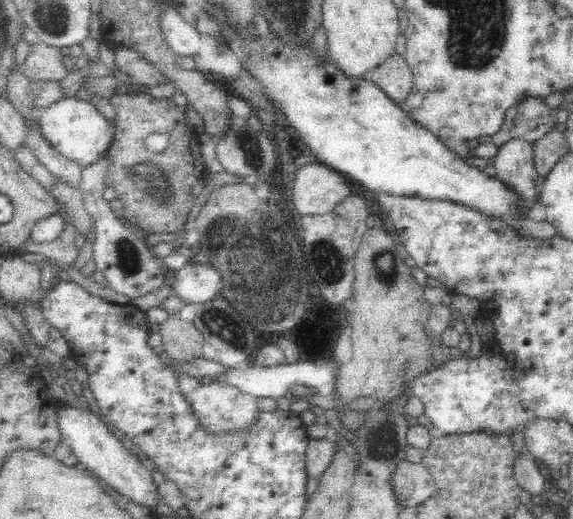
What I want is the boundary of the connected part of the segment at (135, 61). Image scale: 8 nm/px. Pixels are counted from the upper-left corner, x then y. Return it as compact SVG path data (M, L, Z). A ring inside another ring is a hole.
M119 47L115 52L116 65L122 72L128 74L138 86L146 85L149 88L159 83L174 83L175 92L180 90L176 87L176 81L159 69L150 59L147 59L142 53L131 48Z

